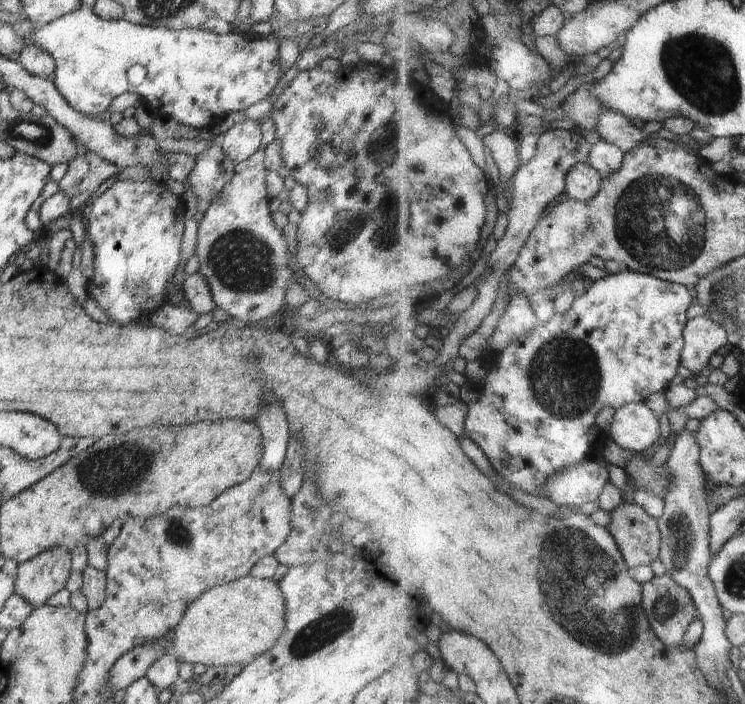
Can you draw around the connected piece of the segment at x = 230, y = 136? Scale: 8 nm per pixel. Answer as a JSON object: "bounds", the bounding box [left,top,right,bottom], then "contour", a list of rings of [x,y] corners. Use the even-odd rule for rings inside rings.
{"bounds":[219,118,261,164],"contour":[[[249,118],[243,123],[235,124],[219,138],[223,151],[235,164],[246,160],[261,148],[261,126]]]}

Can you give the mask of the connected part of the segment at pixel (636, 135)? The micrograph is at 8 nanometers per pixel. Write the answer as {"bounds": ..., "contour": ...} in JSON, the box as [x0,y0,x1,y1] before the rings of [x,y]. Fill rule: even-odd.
{"bounds":[598,109,648,153],"contour":[[[614,109],[603,110],[602,117],[599,118],[598,132],[602,140],[618,145],[625,153],[640,148],[648,135],[638,126],[634,126],[632,120],[623,112]]]}

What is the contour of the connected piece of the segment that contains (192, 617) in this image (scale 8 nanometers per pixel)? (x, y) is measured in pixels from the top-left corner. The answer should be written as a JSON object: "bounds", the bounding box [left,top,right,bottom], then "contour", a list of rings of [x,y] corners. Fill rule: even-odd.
{"bounds":[173,575,286,668],"contour":[[[252,575],[240,577],[232,582],[212,587],[189,603],[188,610],[173,630],[173,654],[178,662],[205,664],[207,667],[240,665],[244,668],[267,650],[270,650],[285,631],[286,599],[272,579],[257,579]]]}

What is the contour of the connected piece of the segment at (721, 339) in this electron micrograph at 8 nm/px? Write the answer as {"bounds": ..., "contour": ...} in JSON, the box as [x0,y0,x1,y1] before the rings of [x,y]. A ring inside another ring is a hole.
{"bounds":[683,314,728,374],"contour":[[[706,314],[690,321],[685,335],[683,365],[697,374],[706,374],[710,369],[712,356],[728,344],[728,332],[712,315]]]}

